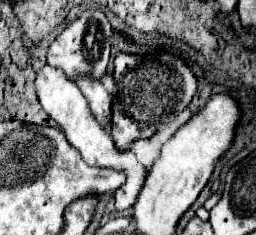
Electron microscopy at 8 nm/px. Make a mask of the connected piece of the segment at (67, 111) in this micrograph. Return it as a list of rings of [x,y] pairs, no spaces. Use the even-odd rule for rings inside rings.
[[[44,65],[38,73],[36,73],[36,93],[38,93],[38,101],[44,107],[44,111],[60,125],[60,129],[64,131],[66,139],[72,143],[72,147],[76,147],[80,151],[80,155],[84,157],[84,161],[88,165],[96,165],[96,167],[110,167],[110,169],[120,169],[126,173],[126,183],[116,191],[114,199],[116,199],[116,209],[118,211],[126,211],[136,203],[138,191],[144,185],[144,177],[146,177],[146,169],[138,165],[136,157],[132,151],[120,153],[114,143],[112,137],[108,135],[108,131],[104,131],[98,121],[94,119],[86,97],[82,95],[80,87],[76,85],[76,81],[68,79],[66,73],[60,73],[60,69],[52,69],[50,65]]]

